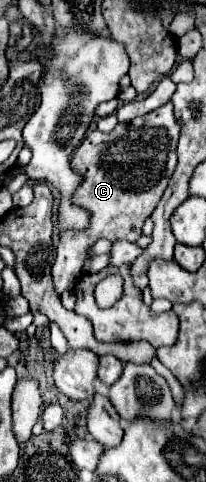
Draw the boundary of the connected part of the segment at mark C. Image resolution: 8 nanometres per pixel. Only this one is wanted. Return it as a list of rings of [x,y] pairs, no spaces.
[[[166,102],[164,106],[138,116],[128,124],[118,124],[108,134],[100,130],[92,130],[86,134],[84,142],[72,156],[72,170],[82,178],[74,194],[74,202],[90,210],[92,220],[90,226],[82,232],[60,234],[56,260],[52,264],[52,282],[58,296],[74,288],[74,284],[82,276],[86,252],[96,240],[108,238],[112,242],[136,242],[140,238],[144,220],[160,202],[174,172],[178,138],[180,124],[174,118],[172,102]]]

